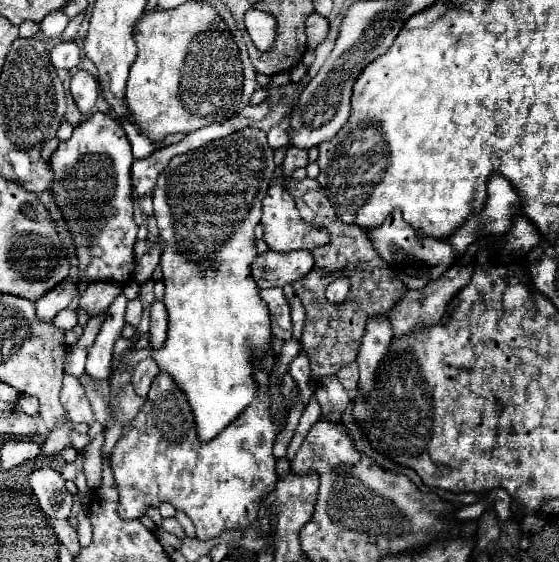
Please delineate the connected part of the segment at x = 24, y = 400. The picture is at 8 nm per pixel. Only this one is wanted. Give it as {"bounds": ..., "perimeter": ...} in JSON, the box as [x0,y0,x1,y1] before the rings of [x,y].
{"bounds":[17,395,39,417],"perimeter":[[[21,395],[19,401],[17,401],[17,405],[19,405],[27,415],[31,415],[31,417],[39,413],[39,403],[37,403],[35,397],[31,397],[31,395]]]}

